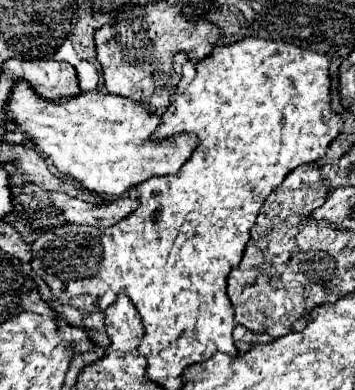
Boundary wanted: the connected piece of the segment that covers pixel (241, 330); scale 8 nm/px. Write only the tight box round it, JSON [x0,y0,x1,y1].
[234,324,272,352]

